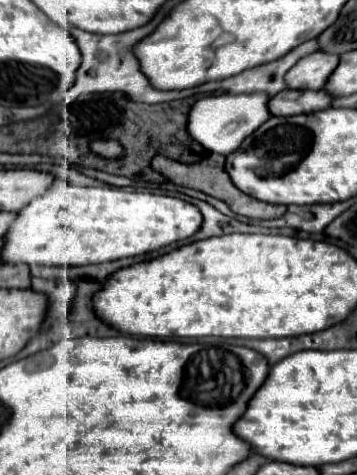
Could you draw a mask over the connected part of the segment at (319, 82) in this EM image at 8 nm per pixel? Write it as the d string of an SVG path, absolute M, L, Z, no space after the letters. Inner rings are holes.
M322 50L308 54L286 72L286 84L292 90L320 90L336 66L336 54L326 54Z

